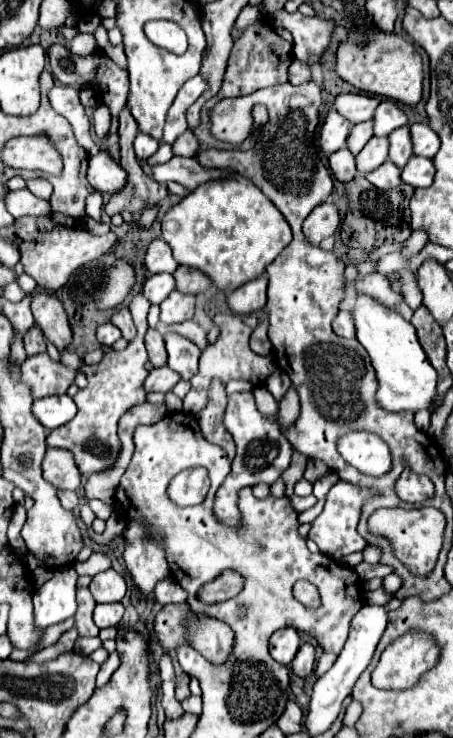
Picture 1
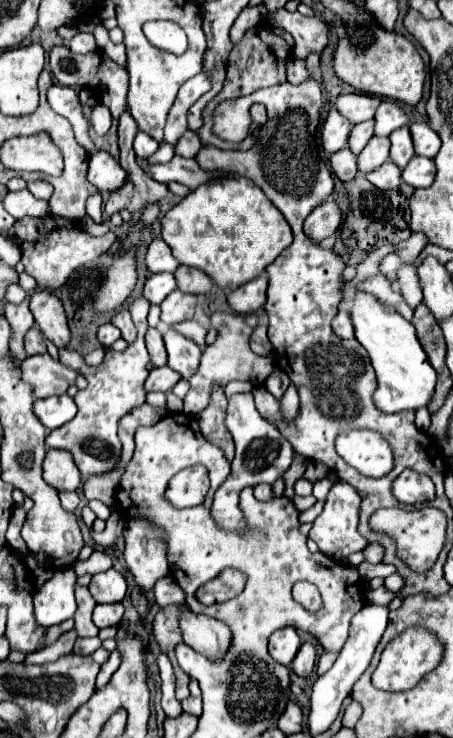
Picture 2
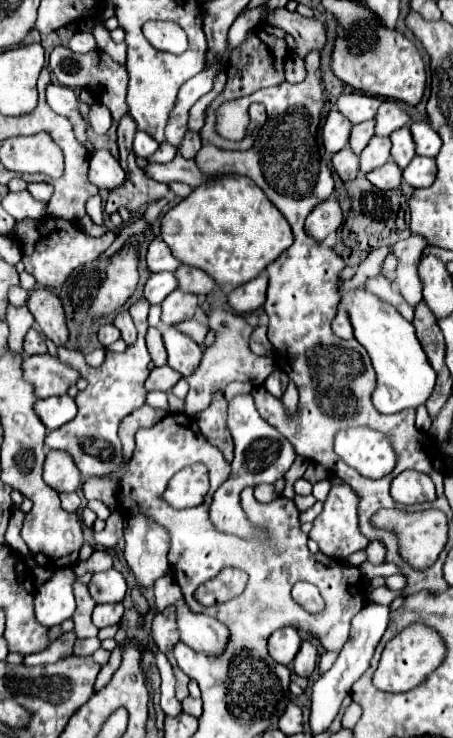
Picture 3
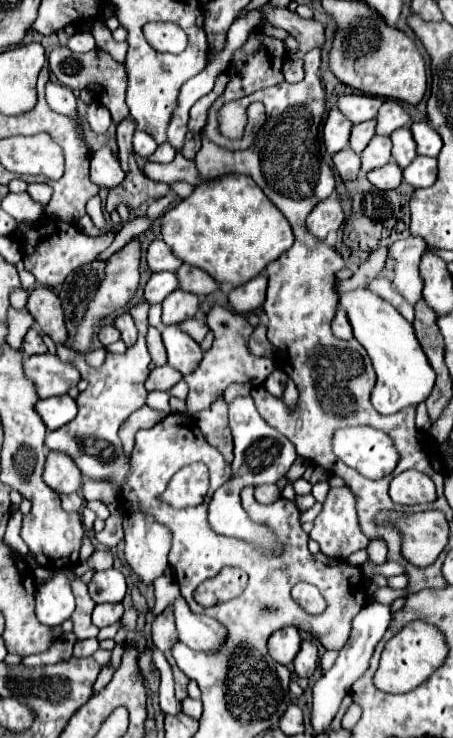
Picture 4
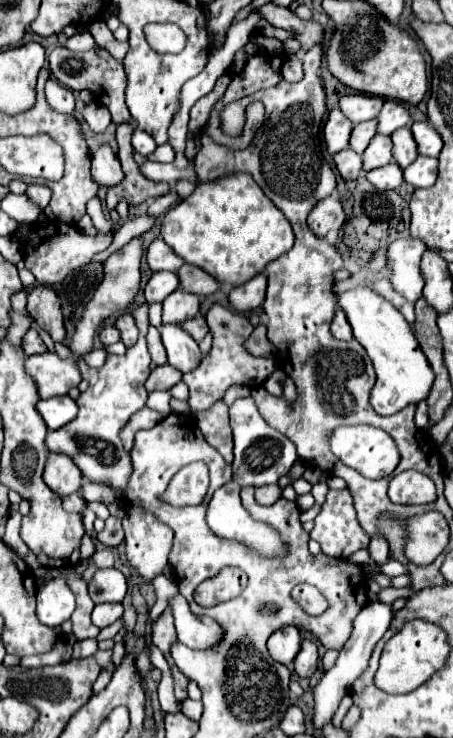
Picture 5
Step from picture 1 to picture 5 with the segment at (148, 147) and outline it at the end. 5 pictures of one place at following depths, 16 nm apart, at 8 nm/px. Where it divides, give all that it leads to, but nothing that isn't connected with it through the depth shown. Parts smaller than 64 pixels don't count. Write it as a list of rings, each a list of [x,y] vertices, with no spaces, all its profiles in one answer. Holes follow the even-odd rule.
[[[134,130],[134,136],[132,136],[132,146],[134,150],[140,154],[140,156],[148,156],[156,150],[156,142],[152,140],[150,134],[142,132],[142,130]]]

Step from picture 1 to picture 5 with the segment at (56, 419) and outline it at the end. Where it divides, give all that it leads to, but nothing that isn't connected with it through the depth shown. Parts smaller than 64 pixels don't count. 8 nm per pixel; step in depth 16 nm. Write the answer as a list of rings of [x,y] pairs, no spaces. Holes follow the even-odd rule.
[[[70,396],[40,400],[36,404],[36,408],[38,408],[38,414],[42,416],[42,420],[46,422],[48,430],[58,430],[60,426],[74,420],[78,414],[78,406]]]

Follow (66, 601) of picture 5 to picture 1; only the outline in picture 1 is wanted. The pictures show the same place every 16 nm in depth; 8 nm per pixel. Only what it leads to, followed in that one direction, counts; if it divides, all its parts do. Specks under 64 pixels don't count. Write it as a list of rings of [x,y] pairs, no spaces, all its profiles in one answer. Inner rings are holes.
[[[64,566],[32,594],[34,602],[34,628],[44,630],[76,614],[76,570]]]

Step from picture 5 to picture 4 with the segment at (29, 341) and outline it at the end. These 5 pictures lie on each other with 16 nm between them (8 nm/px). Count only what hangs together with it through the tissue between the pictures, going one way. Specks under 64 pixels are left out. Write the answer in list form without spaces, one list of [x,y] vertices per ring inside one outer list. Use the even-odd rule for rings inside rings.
[[[30,328],[28,334],[24,336],[24,354],[26,356],[32,356],[32,354],[44,354],[46,352],[46,344],[40,336],[40,332],[36,328]]]

